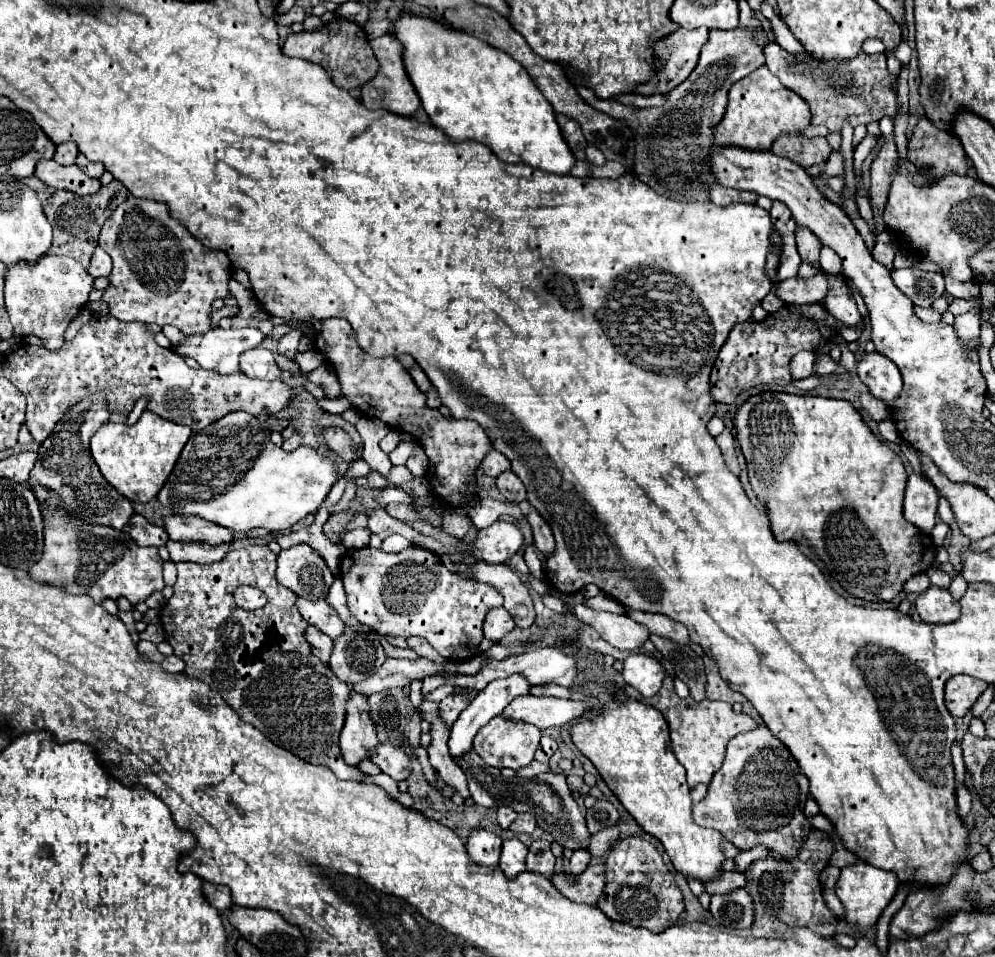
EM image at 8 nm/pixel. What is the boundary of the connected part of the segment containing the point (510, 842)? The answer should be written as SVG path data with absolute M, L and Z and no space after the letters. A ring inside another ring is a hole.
M517 837L507 839L503 841L499 867L507 877L515 877L525 871L525 857L527 857L527 847Z

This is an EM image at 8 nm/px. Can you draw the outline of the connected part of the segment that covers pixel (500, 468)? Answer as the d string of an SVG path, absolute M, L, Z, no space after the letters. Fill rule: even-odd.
M491 449L491 451L485 455L483 463L481 463L481 471L483 471L485 475L489 475L489 477L497 477L499 473L503 473L503 471L507 471L507 469L509 469L509 461L507 461L499 451L495 451L495 449Z

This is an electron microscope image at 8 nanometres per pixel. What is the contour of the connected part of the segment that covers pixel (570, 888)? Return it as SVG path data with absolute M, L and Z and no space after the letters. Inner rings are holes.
M599 863L599 865L589 865L577 879L573 879L571 883L565 883L565 873L557 871L553 877L551 877L551 883L563 891L563 895L571 901L577 901L577 903L589 903L589 905L595 905L597 899L601 897L603 893L603 887L605 887L605 865Z

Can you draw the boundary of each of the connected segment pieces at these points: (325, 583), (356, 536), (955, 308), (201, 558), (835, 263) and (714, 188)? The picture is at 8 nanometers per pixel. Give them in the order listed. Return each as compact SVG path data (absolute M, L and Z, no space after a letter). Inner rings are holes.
M293 545L277 557L277 581L297 597L325 599L333 585L333 573L323 557L309 545Z
M355 527L355 529L349 529L343 537L343 545L351 551L351 549L363 549L369 545L369 539L371 539L371 531L369 529L363 529L363 527Z
M953 299L953 303L949 305L949 311L953 315L961 315L961 313L967 313L973 305L979 305L979 299L973 299L973 301L965 301L965 299Z
M169 541L167 551L175 563L179 561L195 561L195 563L213 563L223 559L223 555L231 549L231 543L223 543L223 547L207 547L205 543L179 543Z
M823 247L821 249L821 267L823 267L825 273L837 275L841 271L841 259L839 259L839 255L829 255L829 249Z
M713 183L709 189L709 199L717 205L731 205L731 203L755 203L757 195L751 191L739 191L739 189L727 189L719 183Z

